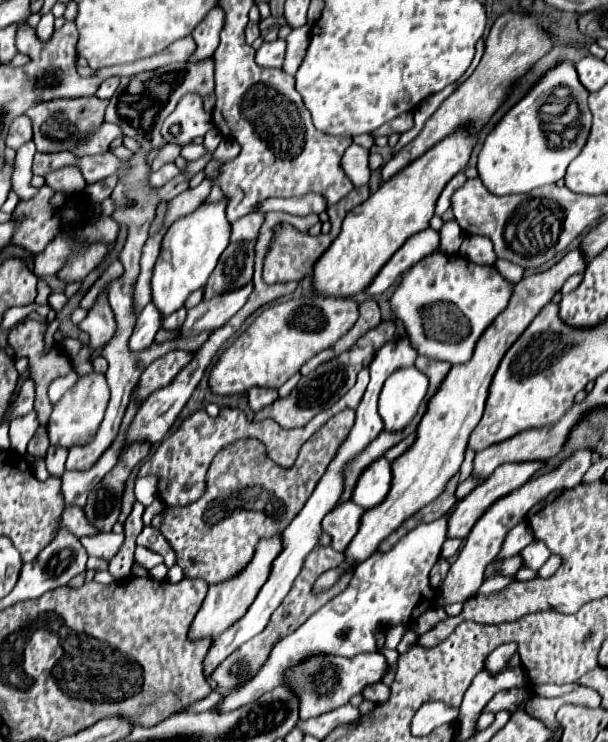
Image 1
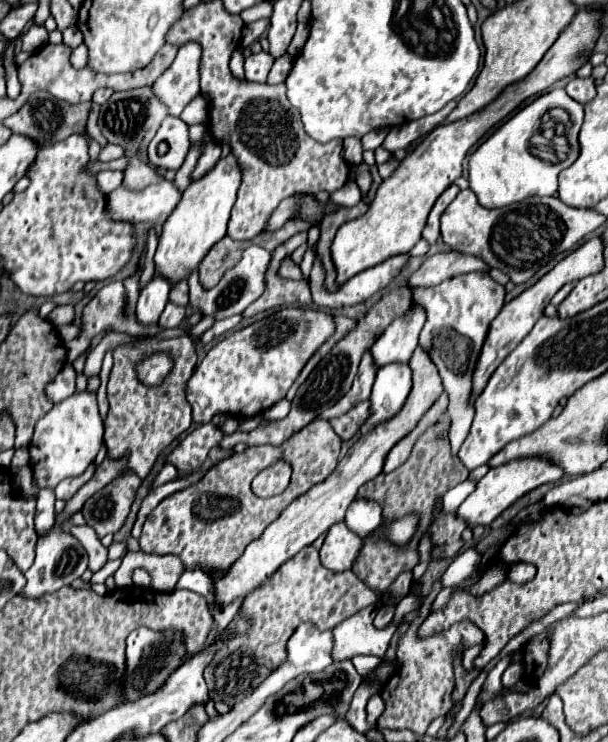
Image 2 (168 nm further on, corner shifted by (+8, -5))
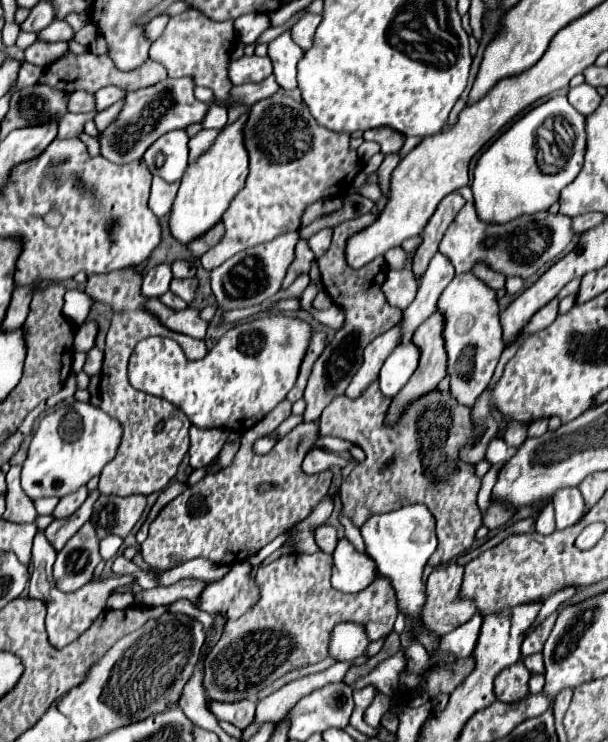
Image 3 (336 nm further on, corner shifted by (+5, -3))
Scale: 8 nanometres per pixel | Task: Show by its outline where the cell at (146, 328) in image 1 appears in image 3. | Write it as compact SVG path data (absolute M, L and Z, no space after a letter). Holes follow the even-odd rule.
M162 263L152 267L146 275L144 275L144 283L142 283L142 293L146 297L160 297L160 293L166 293L172 281L172 271L170 265Z

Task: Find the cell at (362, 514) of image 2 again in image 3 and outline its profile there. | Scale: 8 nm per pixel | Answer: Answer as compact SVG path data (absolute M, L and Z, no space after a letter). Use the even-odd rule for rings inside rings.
M408 505L399 510L382 515L370 517L362 525L362 539L366 545L366 553L374 559L376 569L382 577L390 579L392 589L396 591L396 603L398 613L402 613L406 619L410 619L410 625L416 629L416 641L424 645L426 653L434 661L432 669L440 667L452 667L458 659L450 653L440 651L440 637L428 629L424 629L418 619L422 613L422 607L426 603L426 585L422 581L422 571L430 555L436 551L436 533L434 533L434 517L428 513L424 505Z

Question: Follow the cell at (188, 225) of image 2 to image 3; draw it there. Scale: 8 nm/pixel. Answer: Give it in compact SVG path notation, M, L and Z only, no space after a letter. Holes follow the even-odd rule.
M248 111L234 123L226 125L218 133L216 141L208 147L208 151L204 151L194 163L188 165L170 215L170 231L182 245L200 237L212 225L216 225L222 219L222 213L228 209L232 197L244 187L244 181L248 177L248 151L244 149L246 119Z

